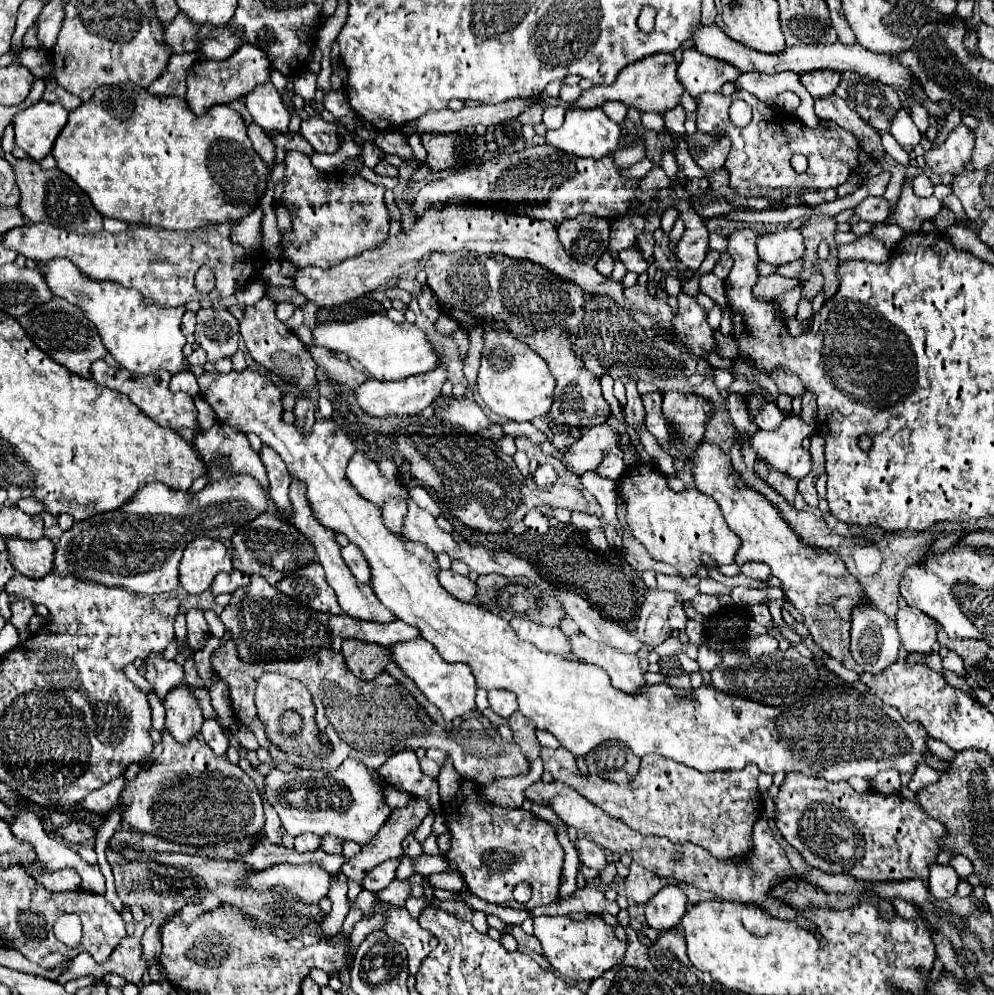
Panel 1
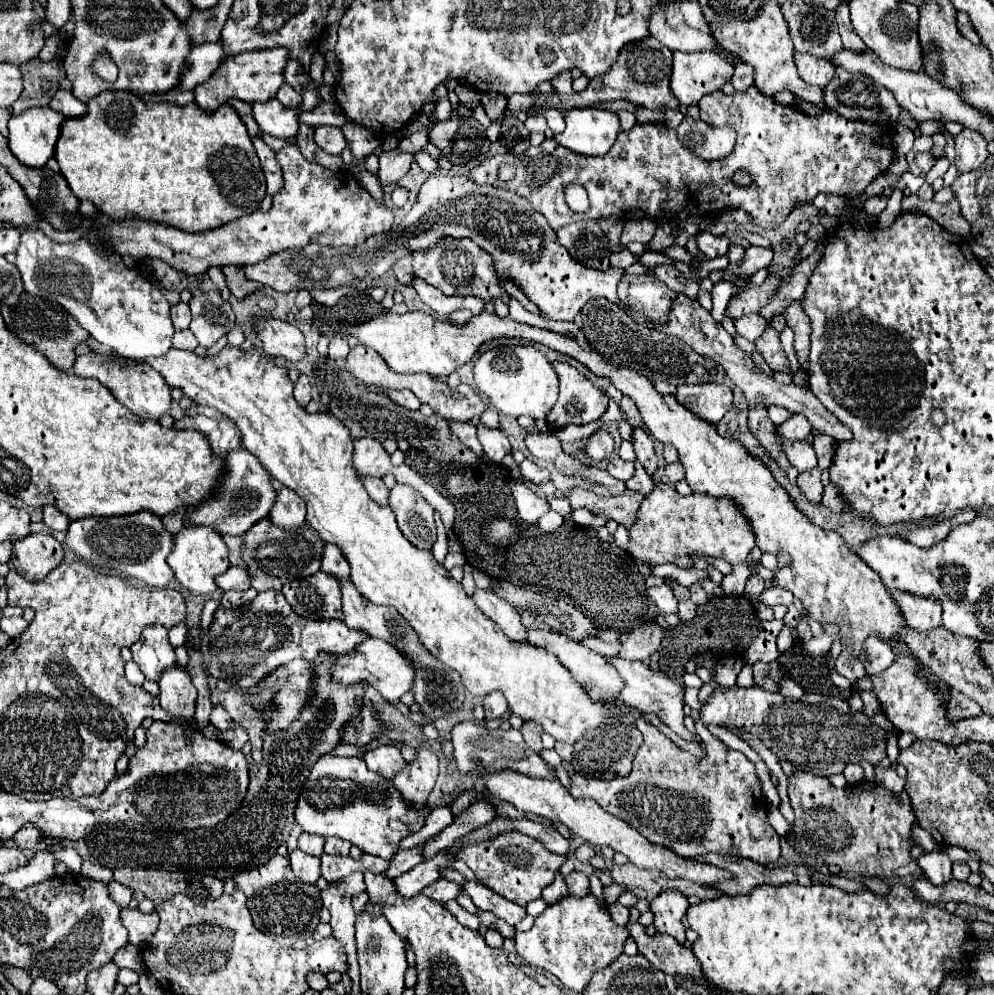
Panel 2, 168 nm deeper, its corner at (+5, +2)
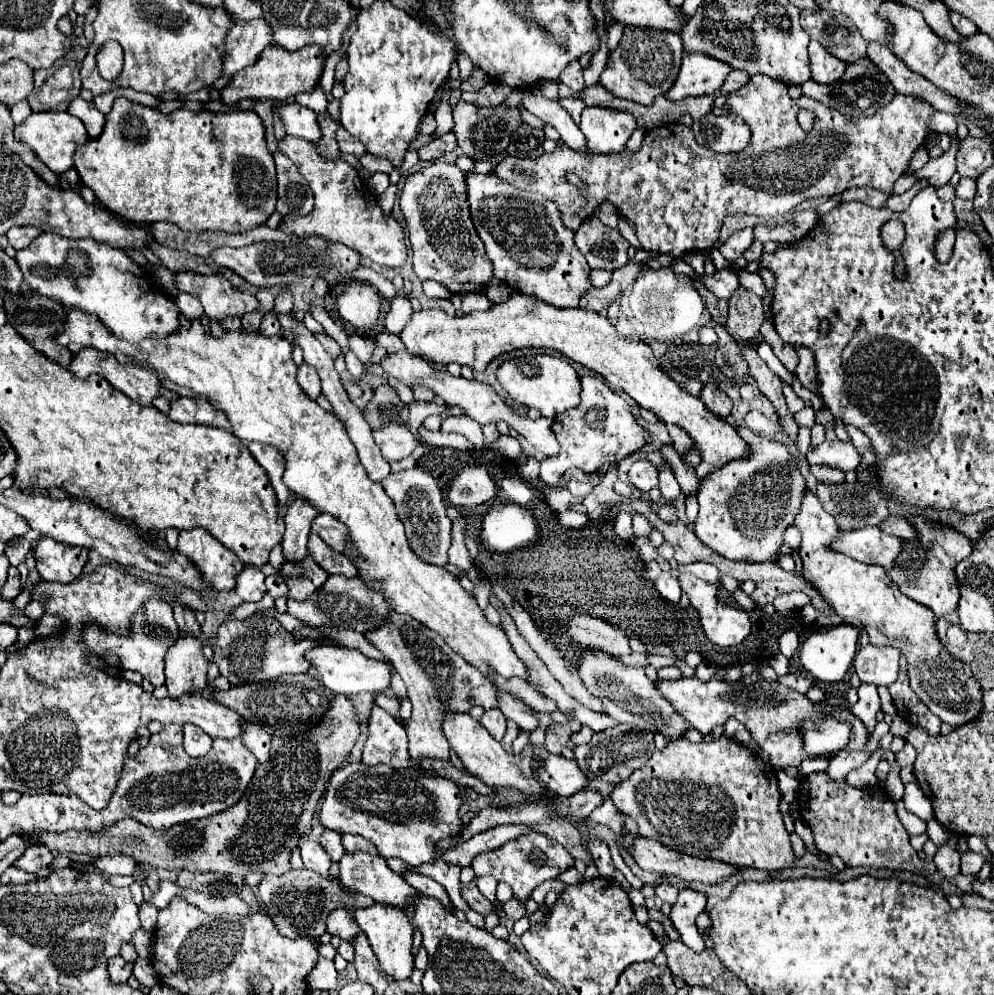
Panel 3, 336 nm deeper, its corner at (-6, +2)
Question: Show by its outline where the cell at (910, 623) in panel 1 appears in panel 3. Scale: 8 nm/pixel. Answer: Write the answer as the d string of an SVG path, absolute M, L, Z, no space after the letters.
M910 515L908 521L916 525L920 541L916 541L916 545L912 545L912 541L904 541L904 549L900 551L900 557L896 557L896 565L892 573L888 573L888 577L906 597L932 609L936 617L942 617L958 607L960 591L954 569L962 559L972 553L972 541L966 539L960 531L956 531L952 525L942 521L934 521L920 515Z

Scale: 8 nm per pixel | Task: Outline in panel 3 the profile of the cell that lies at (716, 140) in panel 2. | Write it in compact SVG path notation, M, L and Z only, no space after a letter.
M708 113L700 121L692 123L692 131L700 145L706 145L718 153L742 151L750 141L750 127L734 113L726 117Z

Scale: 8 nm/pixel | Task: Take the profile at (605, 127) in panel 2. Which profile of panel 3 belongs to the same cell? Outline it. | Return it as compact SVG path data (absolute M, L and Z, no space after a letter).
M586 107L582 111L580 129L594 153L614 153L624 149L624 143L636 129L636 119L626 111Z

